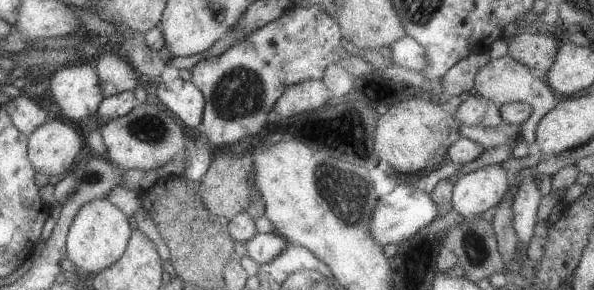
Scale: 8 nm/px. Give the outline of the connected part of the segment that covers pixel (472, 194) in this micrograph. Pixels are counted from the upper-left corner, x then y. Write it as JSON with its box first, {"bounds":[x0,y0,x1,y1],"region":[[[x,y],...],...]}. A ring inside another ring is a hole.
{"bounds":[451,165,510,219],"region":[[[486,165],[481,169],[461,175],[451,188],[452,208],[464,219],[470,216],[480,216],[484,210],[492,208],[505,196],[505,192],[509,189],[509,181],[510,178],[499,165]]]}

